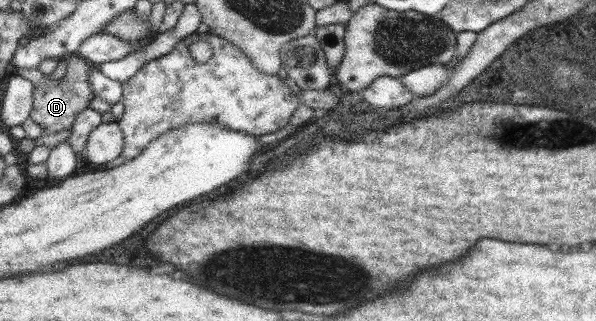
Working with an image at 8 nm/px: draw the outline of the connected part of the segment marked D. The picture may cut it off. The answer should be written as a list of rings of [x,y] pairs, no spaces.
[[[73,54],[67,57],[67,72],[60,85],[41,84],[36,87],[36,105],[32,113],[32,120],[47,129],[45,135],[55,133],[55,131],[65,131],[65,129],[71,130],[78,115],[87,107],[89,99],[94,96],[91,95],[91,89],[85,81],[87,71],[91,70],[91,64],[93,63],[81,59],[78,54]]]

